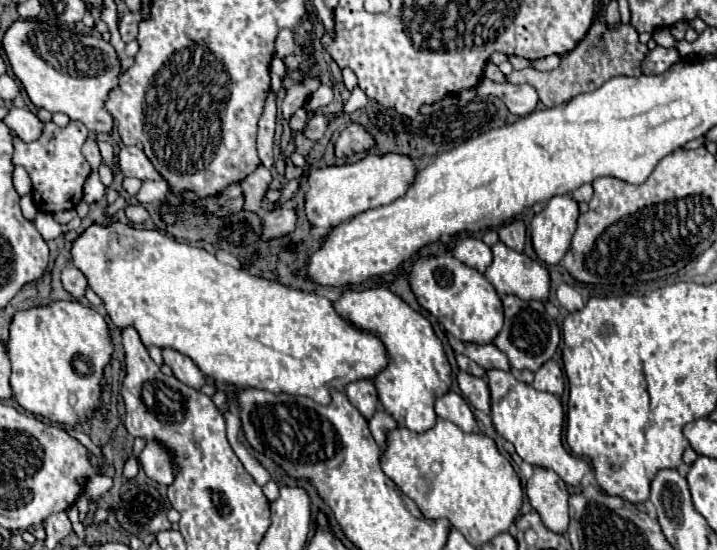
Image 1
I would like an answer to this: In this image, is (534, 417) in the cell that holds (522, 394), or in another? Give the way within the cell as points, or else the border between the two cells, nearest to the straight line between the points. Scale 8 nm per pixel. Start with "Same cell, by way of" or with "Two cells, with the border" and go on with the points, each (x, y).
Same cell, by way of (528, 407)

